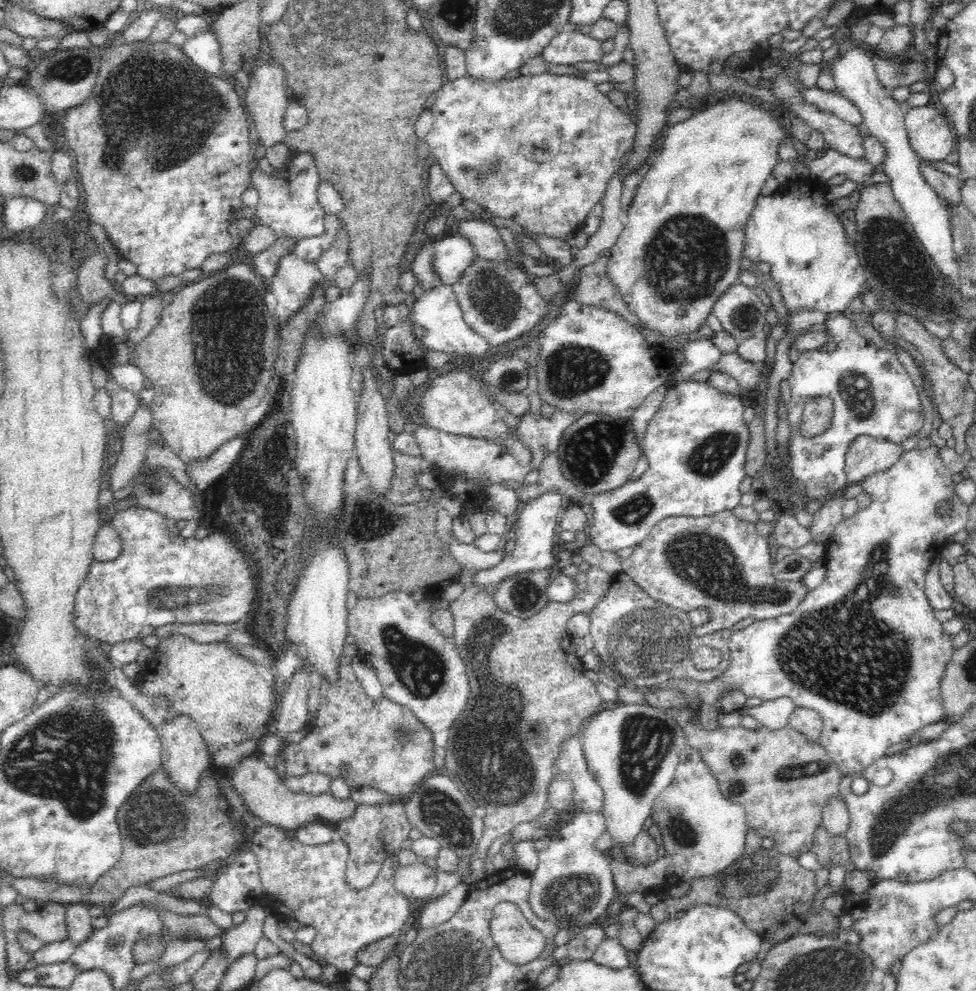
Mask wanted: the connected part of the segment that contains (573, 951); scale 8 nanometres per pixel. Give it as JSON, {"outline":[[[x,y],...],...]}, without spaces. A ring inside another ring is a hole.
{"outline":[[[594,922],[586,928],[576,929],[574,938],[562,949],[556,949],[553,956],[553,964],[564,958],[576,960],[593,960],[592,954],[598,946],[605,940],[605,928],[600,923]]]}

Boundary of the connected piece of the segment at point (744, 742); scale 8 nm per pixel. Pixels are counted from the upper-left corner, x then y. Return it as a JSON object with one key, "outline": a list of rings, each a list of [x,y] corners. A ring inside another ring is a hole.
{"outline":[[[666,708],[664,711],[674,717],[684,729],[687,746],[702,753],[702,760],[718,779],[722,794],[734,804],[745,808],[749,829],[757,830],[763,837],[771,838],[780,855],[790,855],[797,859],[804,851],[811,850],[815,830],[821,823],[823,808],[829,798],[840,796],[839,786],[845,775],[819,742],[809,742],[804,734],[789,725],[780,730],[762,728],[758,732],[752,732],[742,726],[704,730],[692,710]]]}

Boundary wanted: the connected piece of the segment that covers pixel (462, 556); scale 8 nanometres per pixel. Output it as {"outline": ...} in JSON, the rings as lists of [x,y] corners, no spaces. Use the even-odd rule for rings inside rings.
{"outline":[[[456,540],[452,542],[452,546],[449,546],[449,550],[461,568],[469,568],[469,570],[491,569],[505,556],[501,547],[494,552],[482,552],[475,544],[460,544]]]}

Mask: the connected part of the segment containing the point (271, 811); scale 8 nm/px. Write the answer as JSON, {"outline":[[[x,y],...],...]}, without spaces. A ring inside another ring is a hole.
{"outline":[[[255,753],[241,759],[240,770],[233,773],[231,781],[234,788],[242,795],[245,806],[262,822],[285,830],[296,830],[310,822],[326,818],[338,822],[351,817],[358,806],[352,799],[338,800],[330,792],[324,794],[296,794],[281,781],[274,769],[268,767],[259,755]]]}

